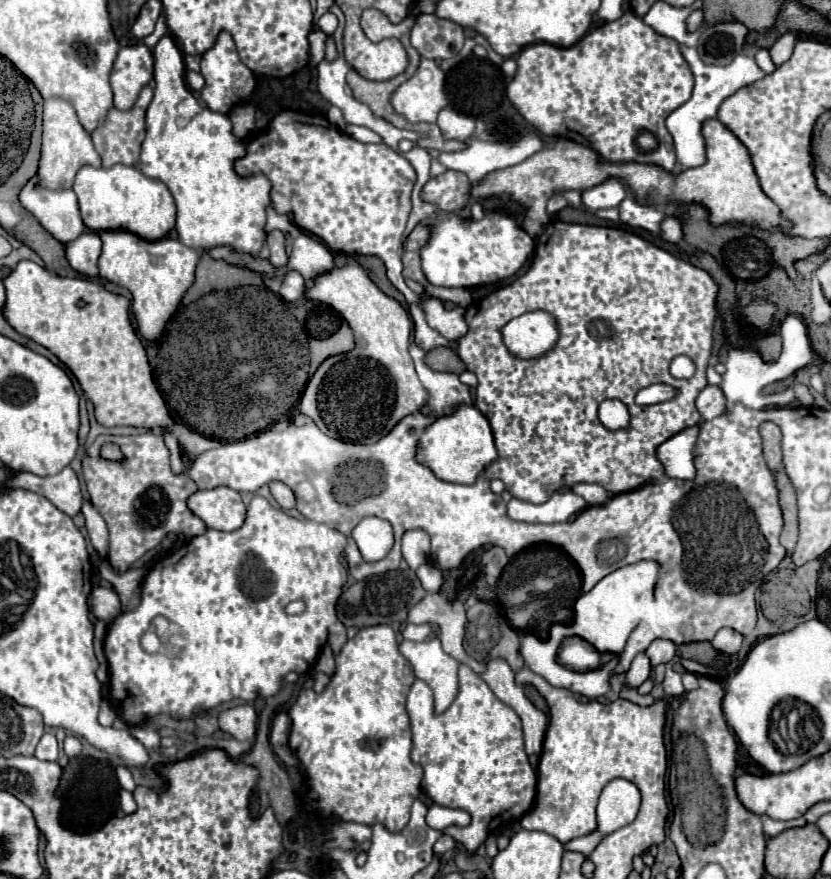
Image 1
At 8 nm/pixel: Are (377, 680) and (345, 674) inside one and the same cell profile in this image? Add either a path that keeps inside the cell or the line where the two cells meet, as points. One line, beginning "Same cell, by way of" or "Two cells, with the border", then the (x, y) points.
Same cell, by way of (371, 673), (350, 667)

